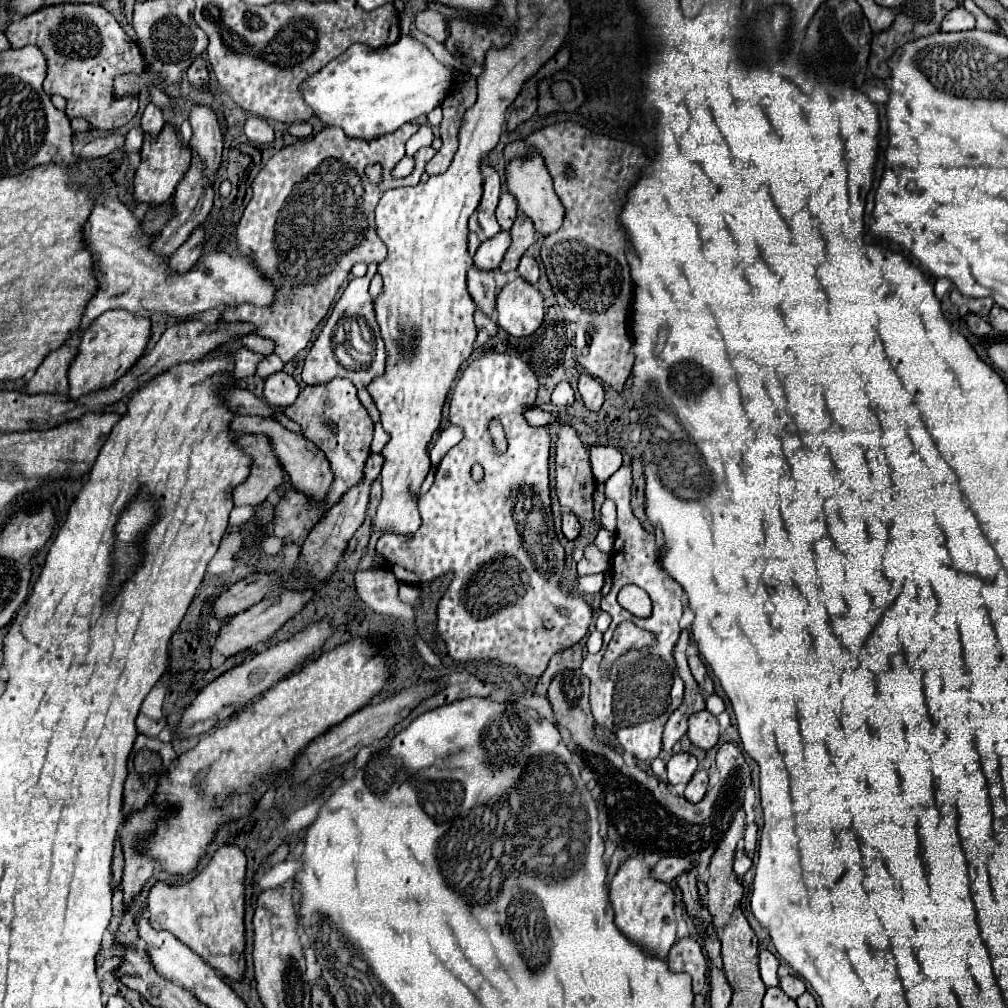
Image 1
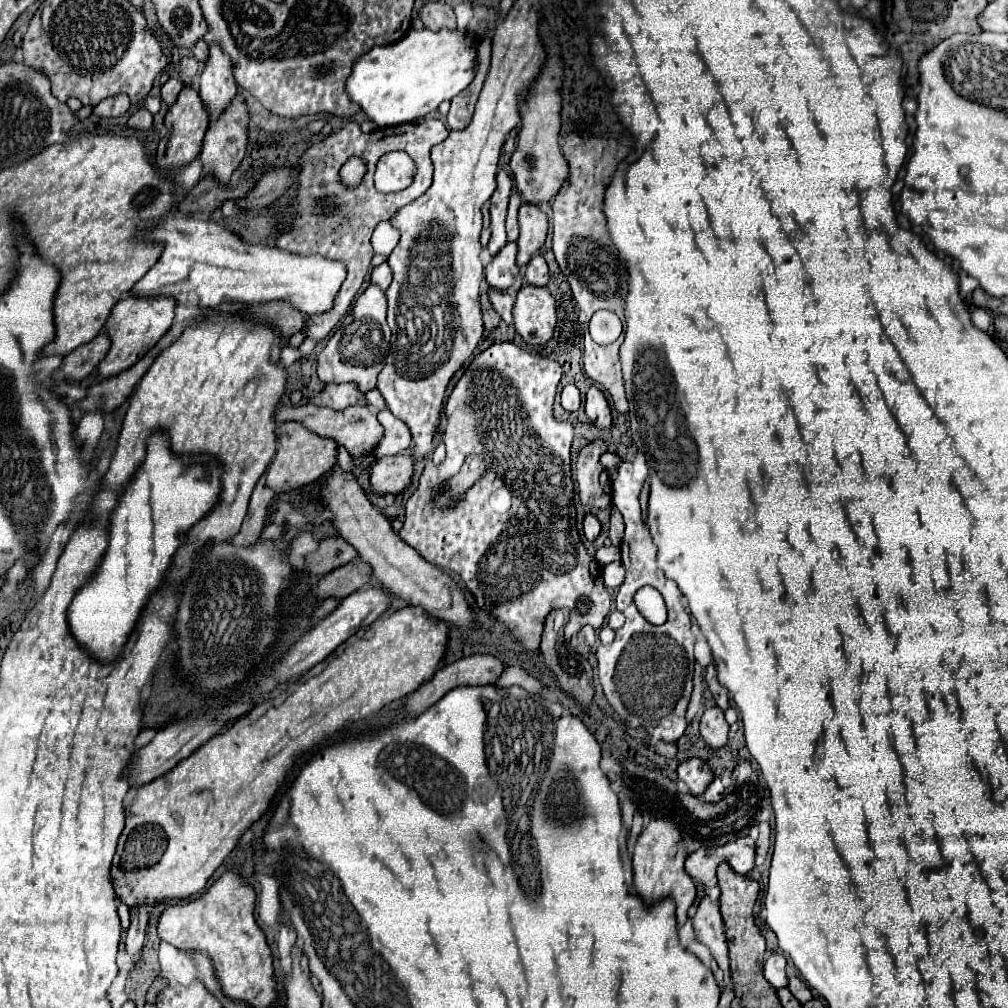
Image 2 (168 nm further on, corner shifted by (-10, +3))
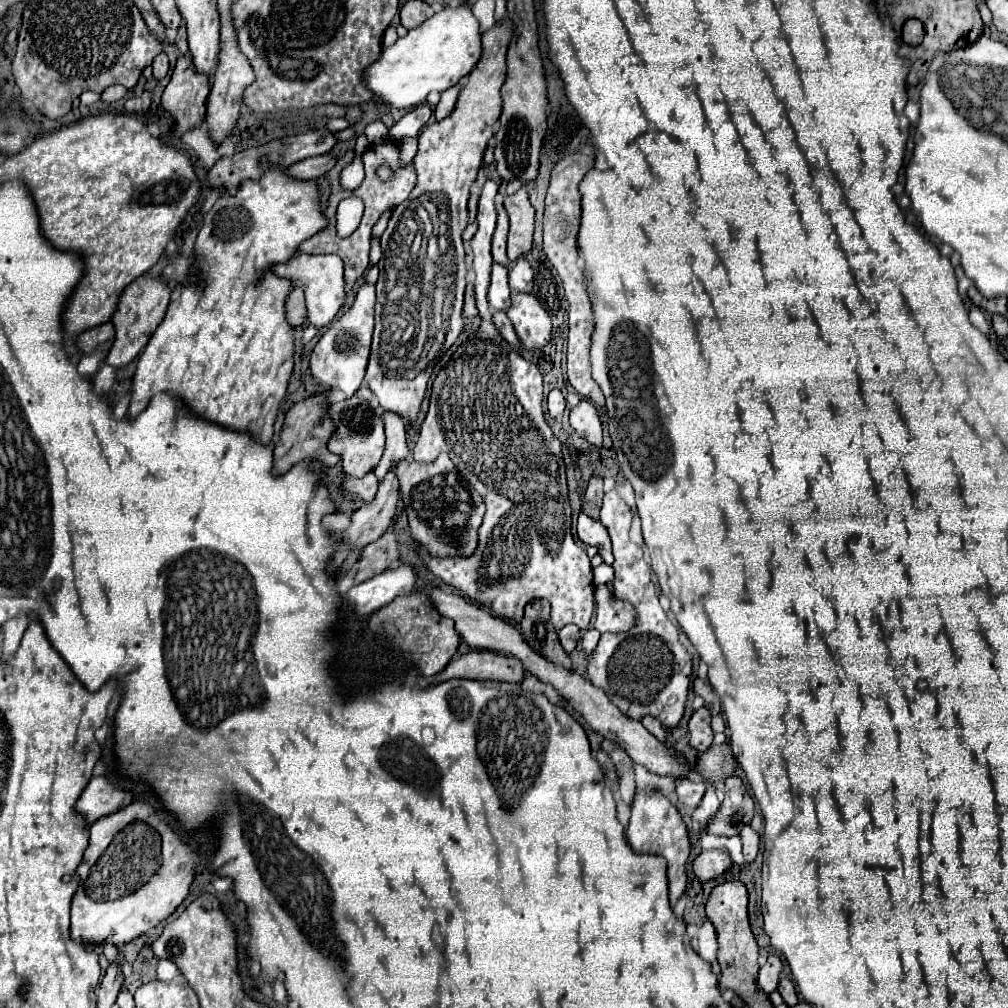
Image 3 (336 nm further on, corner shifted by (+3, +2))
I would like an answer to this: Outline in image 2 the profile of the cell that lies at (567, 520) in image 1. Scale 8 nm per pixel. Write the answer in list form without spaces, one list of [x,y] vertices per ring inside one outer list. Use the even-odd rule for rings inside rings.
[[[588,513],[584,517],[584,533],[586,533],[588,541],[594,541],[600,535],[600,521],[592,513]]]

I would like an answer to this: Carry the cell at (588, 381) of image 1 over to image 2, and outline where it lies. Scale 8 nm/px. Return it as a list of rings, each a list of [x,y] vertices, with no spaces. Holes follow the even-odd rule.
[[[590,387],[586,393],[584,401],[584,411],[586,417],[598,427],[598,429],[610,429],[612,417],[610,417],[610,407],[604,397],[604,393],[598,387]]]

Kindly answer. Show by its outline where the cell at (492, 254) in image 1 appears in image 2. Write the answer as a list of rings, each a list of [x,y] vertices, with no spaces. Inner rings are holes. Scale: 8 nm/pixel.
[[[508,243],[486,267],[486,283],[496,291],[516,293],[522,287],[522,273],[516,265],[516,243]]]

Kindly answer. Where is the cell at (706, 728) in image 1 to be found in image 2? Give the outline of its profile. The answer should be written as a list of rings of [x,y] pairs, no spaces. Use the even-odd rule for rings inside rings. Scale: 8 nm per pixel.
[[[710,707],[704,711],[702,721],[700,721],[700,735],[706,741],[706,745],[718,749],[726,745],[728,739],[728,723],[724,719],[724,711],[718,707]]]

